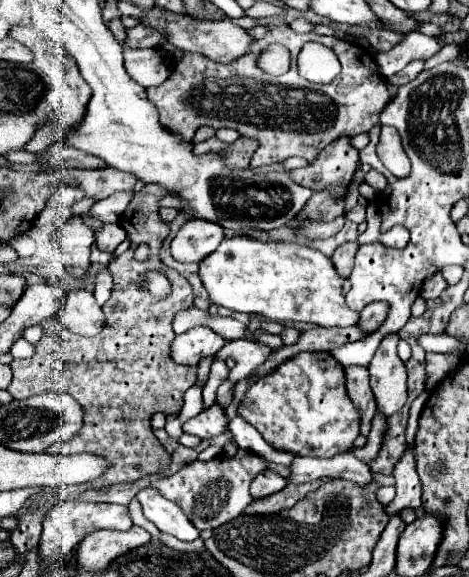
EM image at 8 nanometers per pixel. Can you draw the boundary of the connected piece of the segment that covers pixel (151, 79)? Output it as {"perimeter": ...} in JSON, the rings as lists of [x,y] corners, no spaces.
{"perimeter":[[[124,49],[124,67],[140,87],[160,85],[170,69],[164,65],[164,55],[158,49]]]}

